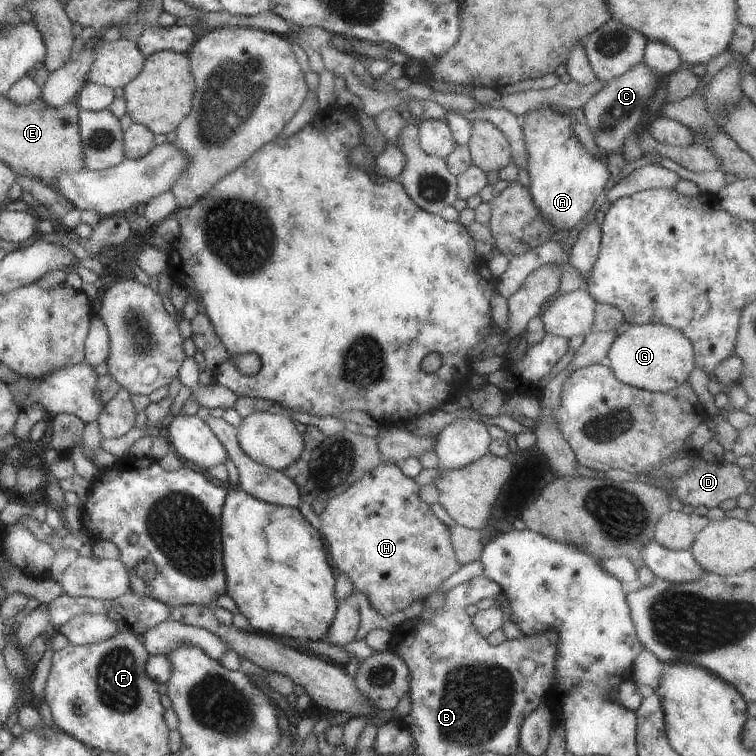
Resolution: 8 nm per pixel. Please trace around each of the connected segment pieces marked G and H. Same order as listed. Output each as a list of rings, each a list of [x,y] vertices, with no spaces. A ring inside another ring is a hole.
[[[647,323],[631,325],[615,336],[605,353],[604,363],[619,382],[662,393],[686,382],[694,367],[694,352],[689,340],[678,330],[659,323]]]
[[[379,464],[362,474],[341,494],[326,500],[318,515],[318,533],[324,544],[331,564],[349,580],[352,590],[365,594],[368,603],[381,616],[395,612],[410,614],[418,609],[425,598],[449,578],[460,564],[455,560],[448,528],[431,512],[428,504],[417,496],[419,485],[413,477],[405,477],[398,464]]]

